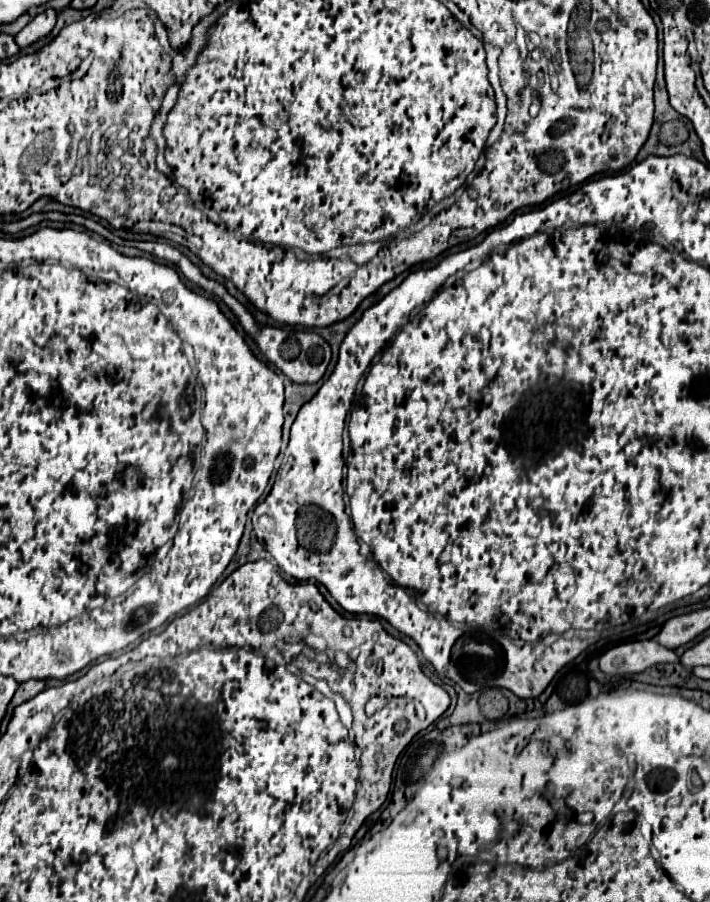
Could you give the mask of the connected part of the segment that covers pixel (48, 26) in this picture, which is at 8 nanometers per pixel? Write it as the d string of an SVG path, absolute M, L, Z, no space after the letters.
M45 10L43 14L37 14L17 36L15 36L15 42L19 48L27 48L31 44L35 44L37 40L45 38L53 28L55 28L55 16L57 12L55 10Z

